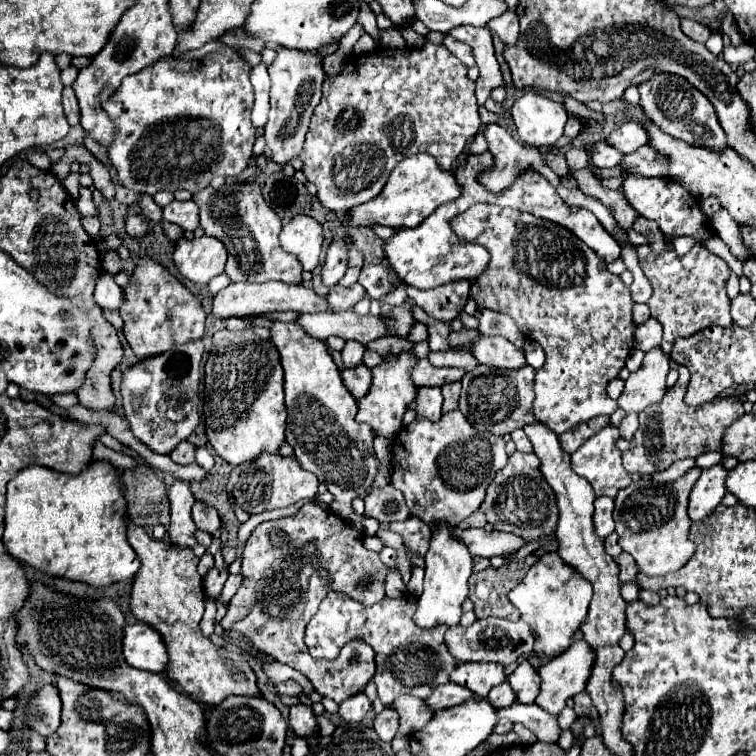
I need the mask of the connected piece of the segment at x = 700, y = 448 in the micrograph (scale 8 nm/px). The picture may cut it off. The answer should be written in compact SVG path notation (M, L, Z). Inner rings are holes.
M680 366L678 372L680 372L678 382L672 388L668 388L662 402L648 406L640 414L640 428L634 432L634 438L630 440L630 450L622 454L622 464L630 474L662 472L668 466L672 466L676 460L696 458L704 452L720 450L724 430L734 420L744 416L744 408L734 396L714 398L712 404L704 404L704 406L686 406L684 392L688 386L688 368ZM658 428L660 428L660 440L658 440Z

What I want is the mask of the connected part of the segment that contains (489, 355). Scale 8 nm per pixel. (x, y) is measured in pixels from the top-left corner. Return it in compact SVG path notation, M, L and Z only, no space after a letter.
M480 336L480 340L470 346L470 354L480 364L494 366L494 368L516 370L518 366L526 364L524 352L502 336Z

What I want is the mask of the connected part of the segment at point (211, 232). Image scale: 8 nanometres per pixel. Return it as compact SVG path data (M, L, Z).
M258 184L222 186L220 190L208 186L202 192L194 194L192 200L200 208L200 226L206 230L208 236L220 238L228 250L226 274L232 278L232 282L302 282L302 266L292 254L286 254L282 250L278 242L282 222L262 198Z

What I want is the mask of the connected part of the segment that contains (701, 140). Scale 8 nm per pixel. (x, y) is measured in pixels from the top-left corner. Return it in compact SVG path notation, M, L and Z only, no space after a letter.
M656 74L652 80L640 84L638 90L644 114L654 120L664 134L678 138L690 146L700 146L716 152L726 150L726 134L718 122L714 106L700 90L690 86L684 78L672 74Z

